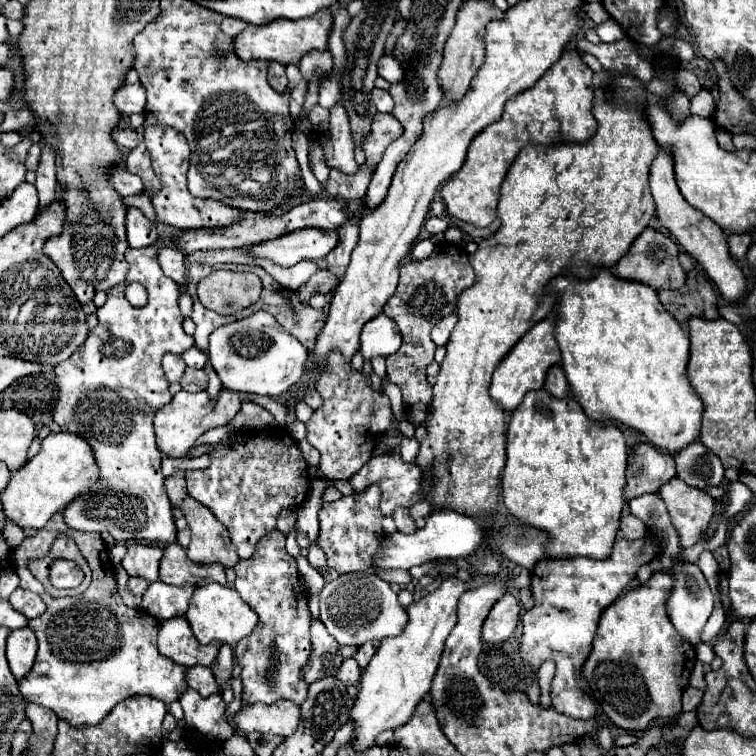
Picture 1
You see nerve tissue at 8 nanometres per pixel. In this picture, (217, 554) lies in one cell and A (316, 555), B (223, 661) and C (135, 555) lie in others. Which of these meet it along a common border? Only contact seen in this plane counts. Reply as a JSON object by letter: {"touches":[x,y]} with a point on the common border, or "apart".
{"A":"apart","B":"apart","C":"apart"}

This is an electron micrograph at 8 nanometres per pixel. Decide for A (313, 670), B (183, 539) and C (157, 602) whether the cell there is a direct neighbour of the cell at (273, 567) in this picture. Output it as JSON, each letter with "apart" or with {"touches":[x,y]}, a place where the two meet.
{"A":{"touches":[309,653]},"B":"apart","C":"apart"}

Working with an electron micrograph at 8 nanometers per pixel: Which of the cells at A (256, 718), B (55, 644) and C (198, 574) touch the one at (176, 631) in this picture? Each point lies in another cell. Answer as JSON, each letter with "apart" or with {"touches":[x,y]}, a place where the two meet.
{"A":"apart","B":{"touches":[171,659]},"C":"apart"}

